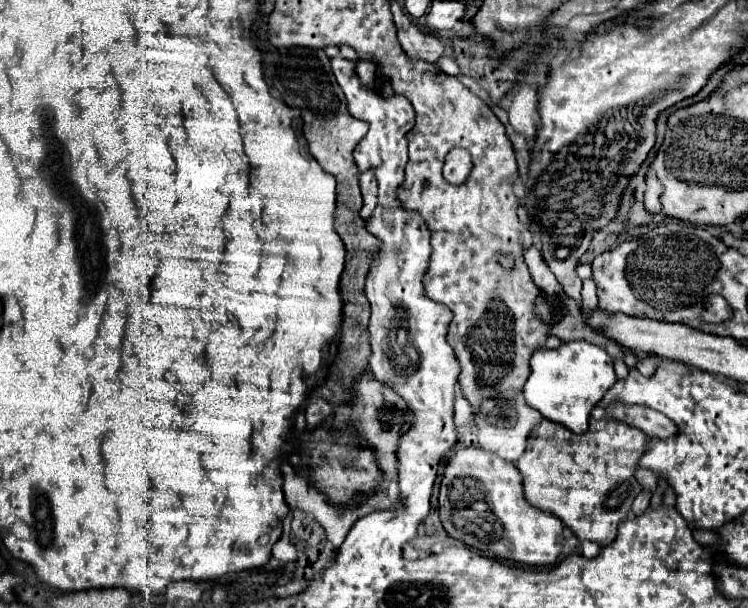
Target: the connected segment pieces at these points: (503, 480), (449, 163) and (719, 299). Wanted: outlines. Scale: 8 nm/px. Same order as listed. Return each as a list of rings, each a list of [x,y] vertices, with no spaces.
[[[465,448],[455,452],[449,458],[449,464],[445,468],[445,476],[441,482],[439,514],[441,514],[445,532],[451,538],[463,542],[471,552],[485,554],[489,558],[497,556],[497,560],[507,560],[507,562],[513,560],[519,566],[531,566],[531,568],[551,566],[561,556],[563,522],[559,522],[559,518],[549,512],[541,512],[529,506],[529,502],[523,496],[521,472],[493,452],[485,452],[481,448]]]
[[[453,148],[445,160],[445,178],[451,184],[461,184],[471,172],[471,156],[467,150]]]
[[[709,296],[707,310],[703,314],[703,320],[707,320],[707,322],[723,322],[729,316],[731,316],[731,308],[723,300],[723,296]]]

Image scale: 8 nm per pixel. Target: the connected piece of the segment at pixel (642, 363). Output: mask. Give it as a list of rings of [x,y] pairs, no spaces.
[[[645,354],[645,358],[641,358],[641,360],[637,362],[637,370],[639,370],[643,376],[651,376],[651,374],[655,372],[657,364],[659,364],[659,356],[655,356],[655,354]]]

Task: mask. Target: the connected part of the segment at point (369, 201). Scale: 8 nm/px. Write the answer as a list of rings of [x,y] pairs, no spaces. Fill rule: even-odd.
[[[367,170],[361,174],[361,194],[363,194],[361,216],[367,220],[377,206],[377,180],[375,180],[373,170]]]

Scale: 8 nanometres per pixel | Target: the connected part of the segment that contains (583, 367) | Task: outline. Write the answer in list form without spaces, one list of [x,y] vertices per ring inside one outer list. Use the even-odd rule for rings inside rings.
[[[563,342],[563,348],[535,350],[531,356],[531,376],[525,382],[525,402],[539,410],[547,420],[563,424],[575,434],[585,434],[589,426],[589,412],[603,394],[615,384],[613,358],[599,346],[589,342]]]

